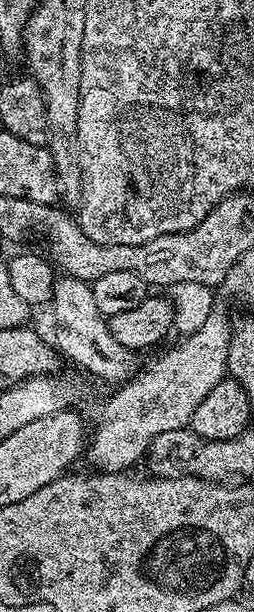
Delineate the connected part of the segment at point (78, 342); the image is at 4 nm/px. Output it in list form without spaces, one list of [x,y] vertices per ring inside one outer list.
[[[59,275],[55,279],[55,293],[49,302],[55,308],[55,338],[53,344],[64,358],[67,357],[75,365],[88,369],[105,381],[122,383],[130,381],[137,372],[135,366],[136,350],[121,347],[107,326],[107,318],[103,316],[101,307],[93,299],[93,291],[85,287],[85,282],[76,277]]]

